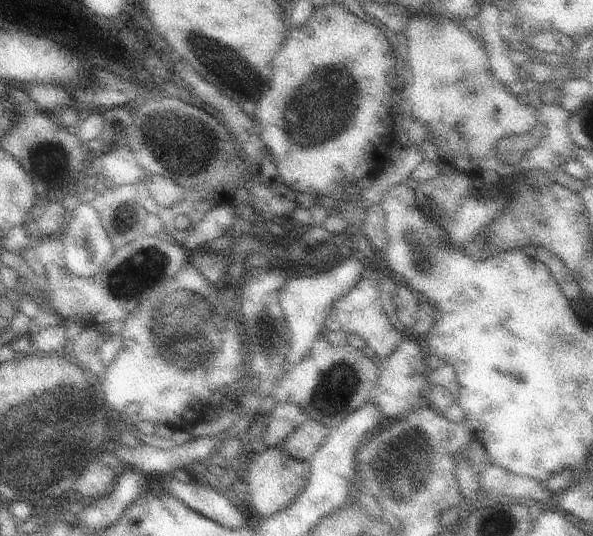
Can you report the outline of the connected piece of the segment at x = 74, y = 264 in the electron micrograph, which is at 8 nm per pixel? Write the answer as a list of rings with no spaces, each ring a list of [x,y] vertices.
[[[81,199],[81,205],[75,211],[71,211],[71,217],[73,219],[67,225],[67,229],[59,233],[65,251],[65,267],[79,277],[93,277],[107,265],[107,259],[113,257],[113,243],[89,199]]]

